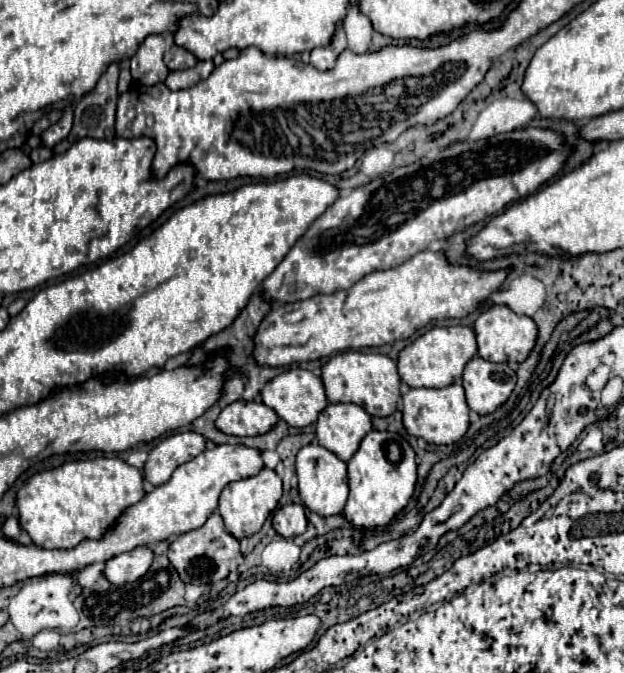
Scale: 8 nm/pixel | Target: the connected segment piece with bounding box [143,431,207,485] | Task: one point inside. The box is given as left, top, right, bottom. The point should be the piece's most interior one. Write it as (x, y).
(175, 450)

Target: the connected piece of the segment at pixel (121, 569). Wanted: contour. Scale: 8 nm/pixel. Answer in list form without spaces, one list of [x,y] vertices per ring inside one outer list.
[[[135,547],[133,551],[121,553],[105,563],[103,575],[113,585],[133,583],[143,577],[153,561],[153,553],[147,547]]]

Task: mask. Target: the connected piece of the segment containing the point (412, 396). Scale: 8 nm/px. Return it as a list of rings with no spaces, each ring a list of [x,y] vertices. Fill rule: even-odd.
[[[449,385],[443,389],[409,389],[403,395],[403,427],[409,435],[423,437],[427,443],[451,445],[459,441],[469,429],[469,407],[461,385]]]

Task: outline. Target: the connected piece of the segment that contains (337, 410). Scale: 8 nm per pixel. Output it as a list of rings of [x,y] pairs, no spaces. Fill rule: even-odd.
[[[355,403],[327,405],[315,425],[319,445],[335,453],[341,461],[349,461],[361,439],[373,429],[371,415]]]

